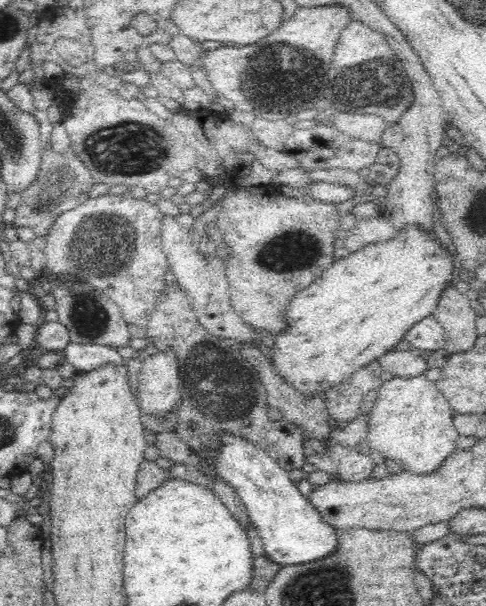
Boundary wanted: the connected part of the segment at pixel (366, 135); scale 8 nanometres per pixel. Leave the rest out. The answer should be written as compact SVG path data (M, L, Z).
M336 113L336 128L352 137L380 144L380 137L387 133L388 124L382 116L362 113Z

